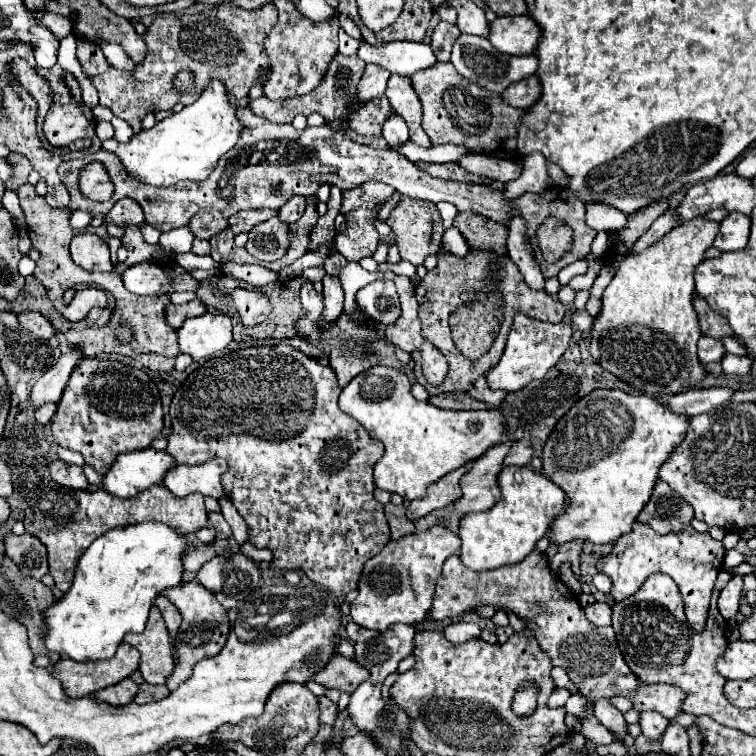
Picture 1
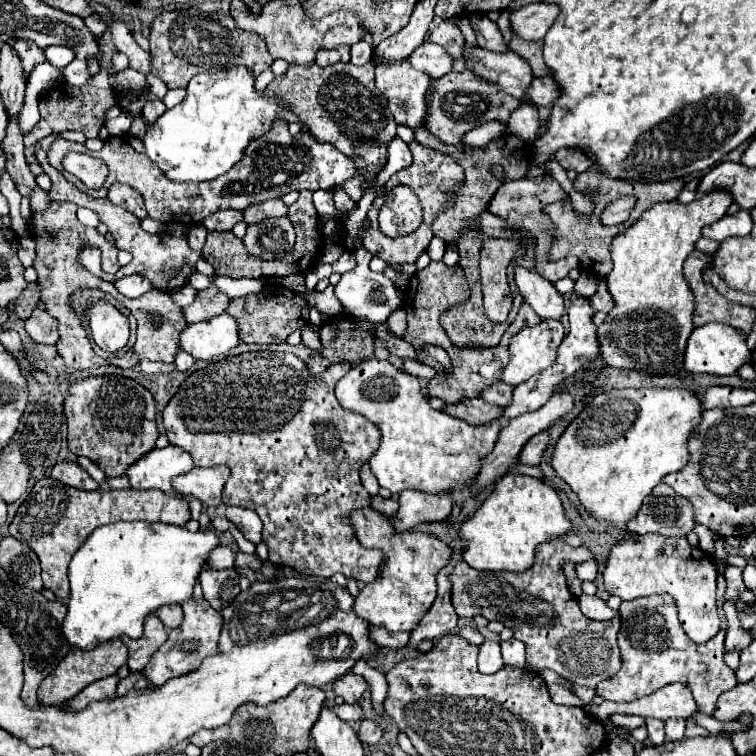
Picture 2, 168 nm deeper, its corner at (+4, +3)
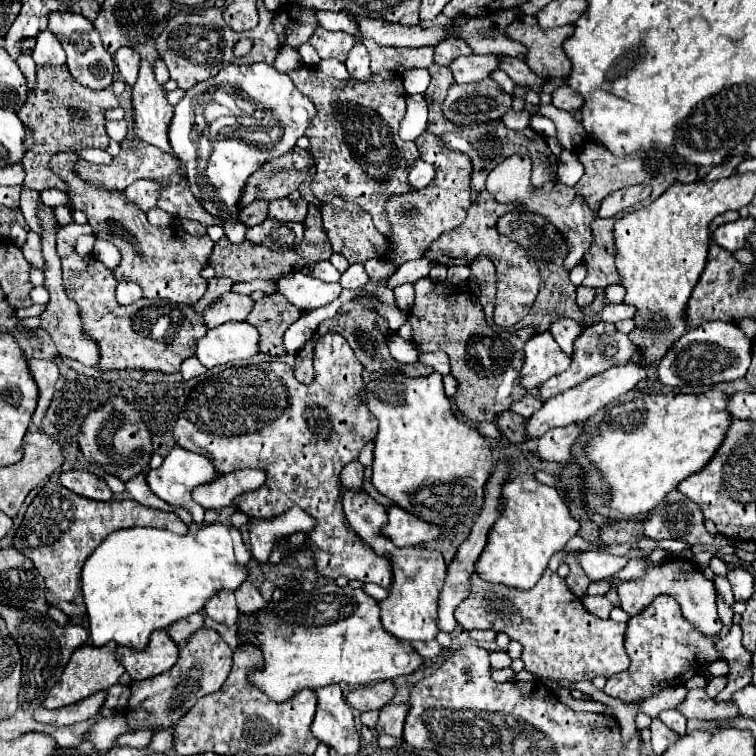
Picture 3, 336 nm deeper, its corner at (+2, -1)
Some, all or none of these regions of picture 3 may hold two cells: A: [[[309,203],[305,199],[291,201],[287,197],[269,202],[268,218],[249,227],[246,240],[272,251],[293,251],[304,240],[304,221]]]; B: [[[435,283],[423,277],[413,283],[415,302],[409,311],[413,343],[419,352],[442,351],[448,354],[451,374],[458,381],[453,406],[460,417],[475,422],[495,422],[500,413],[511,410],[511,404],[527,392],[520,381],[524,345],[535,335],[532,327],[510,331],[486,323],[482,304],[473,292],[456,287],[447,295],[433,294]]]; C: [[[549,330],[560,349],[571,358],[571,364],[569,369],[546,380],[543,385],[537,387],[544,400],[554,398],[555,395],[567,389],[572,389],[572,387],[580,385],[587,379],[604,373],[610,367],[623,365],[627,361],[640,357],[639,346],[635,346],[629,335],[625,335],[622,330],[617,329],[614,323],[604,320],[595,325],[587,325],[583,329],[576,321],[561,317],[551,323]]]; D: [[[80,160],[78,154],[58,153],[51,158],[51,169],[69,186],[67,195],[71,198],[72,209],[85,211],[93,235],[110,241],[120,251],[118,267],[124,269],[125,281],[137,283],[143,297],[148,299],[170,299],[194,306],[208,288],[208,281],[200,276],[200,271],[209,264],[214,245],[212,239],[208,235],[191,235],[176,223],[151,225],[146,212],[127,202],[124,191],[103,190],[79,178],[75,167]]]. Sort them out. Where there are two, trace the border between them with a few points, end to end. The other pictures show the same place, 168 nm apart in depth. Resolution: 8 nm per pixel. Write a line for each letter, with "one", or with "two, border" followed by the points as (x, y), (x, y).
A: two, border (268, 218), (286, 221), (303, 223)
B: one
C: two, border (583, 329), (572, 345), (572, 358)
D: one

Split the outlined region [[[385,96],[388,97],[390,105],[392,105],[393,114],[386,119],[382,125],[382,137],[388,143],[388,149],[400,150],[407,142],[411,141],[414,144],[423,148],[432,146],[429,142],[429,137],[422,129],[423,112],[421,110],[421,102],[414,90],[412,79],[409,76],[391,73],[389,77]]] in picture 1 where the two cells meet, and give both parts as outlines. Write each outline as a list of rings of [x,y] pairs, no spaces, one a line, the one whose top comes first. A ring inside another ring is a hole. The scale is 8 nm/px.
[[[391,73],[385,96],[392,105],[393,113],[401,116],[409,128],[409,141],[423,148],[432,146],[429,137],[422,129],[423,112],[421,102],[414,90],[412,79],[409,76]]]
[[[393,113],[382,125],[382,137],[388,143],[388,149],[400,150],[401,147],[409,142],[409,128],[405,125],[401,116]]]

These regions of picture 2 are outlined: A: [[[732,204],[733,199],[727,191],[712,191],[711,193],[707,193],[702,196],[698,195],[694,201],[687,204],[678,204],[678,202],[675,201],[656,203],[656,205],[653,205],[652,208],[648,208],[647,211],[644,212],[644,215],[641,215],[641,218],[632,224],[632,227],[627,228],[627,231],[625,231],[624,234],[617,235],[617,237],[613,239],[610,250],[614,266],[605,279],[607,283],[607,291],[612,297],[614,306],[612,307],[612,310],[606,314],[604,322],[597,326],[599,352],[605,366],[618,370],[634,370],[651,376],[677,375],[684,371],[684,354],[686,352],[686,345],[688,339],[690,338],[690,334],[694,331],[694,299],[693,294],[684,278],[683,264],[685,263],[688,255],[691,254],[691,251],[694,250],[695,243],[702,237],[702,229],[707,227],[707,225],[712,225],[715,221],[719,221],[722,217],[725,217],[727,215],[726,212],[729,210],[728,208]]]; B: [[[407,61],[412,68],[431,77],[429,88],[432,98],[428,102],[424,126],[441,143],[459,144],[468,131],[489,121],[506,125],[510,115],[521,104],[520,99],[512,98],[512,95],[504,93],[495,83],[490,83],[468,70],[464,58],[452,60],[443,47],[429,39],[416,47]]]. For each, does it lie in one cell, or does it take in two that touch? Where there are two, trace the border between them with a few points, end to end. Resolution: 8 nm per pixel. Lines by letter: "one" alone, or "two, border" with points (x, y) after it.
A: one
B: two, border (453, 60), (449, 71), (435, 79), (431, 79)

